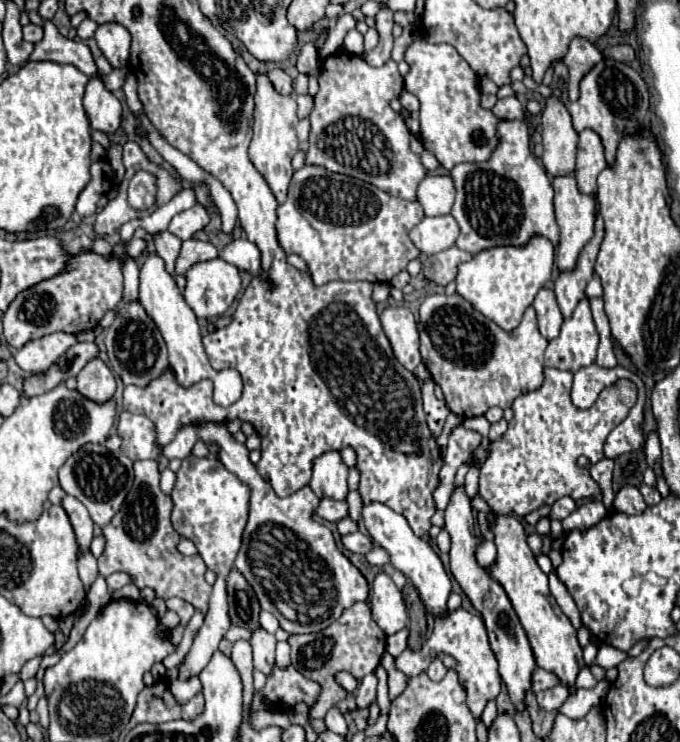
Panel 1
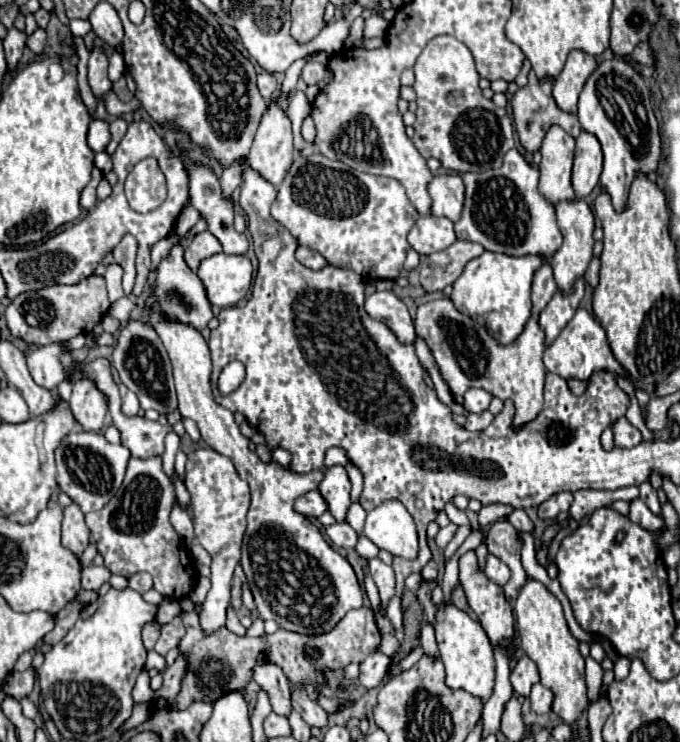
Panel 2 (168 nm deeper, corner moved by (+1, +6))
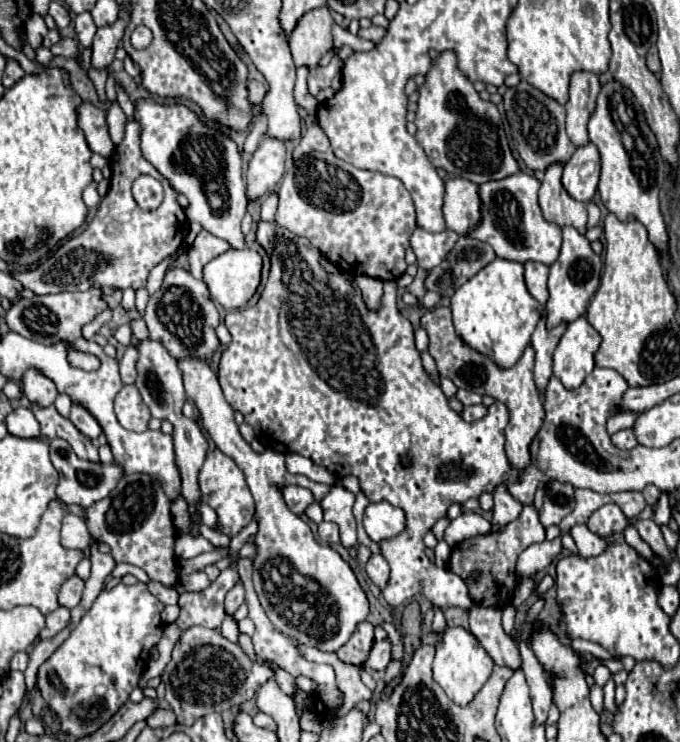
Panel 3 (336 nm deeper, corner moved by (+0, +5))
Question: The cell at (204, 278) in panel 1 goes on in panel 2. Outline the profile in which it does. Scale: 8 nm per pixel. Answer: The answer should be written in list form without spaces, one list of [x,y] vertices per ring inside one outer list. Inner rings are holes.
[[[218,252],[200,262],[198,278],[202,280],[212,306],[234,306],[250,288],[252,264],[246,256],[228,256]]]

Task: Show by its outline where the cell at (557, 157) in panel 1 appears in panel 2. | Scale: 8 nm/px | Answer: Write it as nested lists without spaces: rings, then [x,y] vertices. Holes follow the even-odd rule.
[[[550,126],[542,140],[542,162],[540,162],[540,192],[550,204],[560,200],[574,200],[572,190],[572,162],[574,162],[576,140],[566,134],[560,126]]]

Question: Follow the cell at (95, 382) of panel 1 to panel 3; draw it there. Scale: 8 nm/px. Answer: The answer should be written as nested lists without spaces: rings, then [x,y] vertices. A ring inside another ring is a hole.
[[[73,405],[69,419],[71,419],[71,423],[75,423],[75,427],[77,427],[83,435],[87,435],[91,441],[95,441],[95,439],[101,435],[99,423],[95,421],[95,417],[93,417],[87,409],[83,409],[83,407],[79,407],[79,405]]]

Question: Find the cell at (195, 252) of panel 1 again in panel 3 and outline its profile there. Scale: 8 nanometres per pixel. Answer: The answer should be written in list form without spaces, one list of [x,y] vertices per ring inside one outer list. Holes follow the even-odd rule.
[[[201,231],[195,239],[195,243],[189,247],[187,257],[189,257],[189,265],[191,265],[191,275],[195,279],[203,279],[203,267],[215,259],[217,255],[225,253],[231,245],[225,239],[219,239],[215,235],[211,235],[209,231]]]

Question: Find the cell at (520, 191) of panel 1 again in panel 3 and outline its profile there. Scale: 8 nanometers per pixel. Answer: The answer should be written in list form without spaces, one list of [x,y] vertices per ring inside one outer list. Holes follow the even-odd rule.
[[[517,173],[501,181],[489,181],[479,185],[481,201],[483,201],[483,219],[471,237],[489,243],[497,257],[509,261],[539,261],[543,265],[555,263],[561,249],[561,227],[549,223],[541,215],[541,207],[537,203],[539,181],[531,173]]]

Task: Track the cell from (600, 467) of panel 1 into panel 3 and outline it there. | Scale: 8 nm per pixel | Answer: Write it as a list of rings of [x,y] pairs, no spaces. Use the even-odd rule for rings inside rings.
[[[627,411],[611,415],[609,421],[607,421],[607,433],[613,435],[613,433],[617,433],[621,429],[631,429],[633,423],[635,423],[635,417],[637,417],[637,413],[627,413]]]

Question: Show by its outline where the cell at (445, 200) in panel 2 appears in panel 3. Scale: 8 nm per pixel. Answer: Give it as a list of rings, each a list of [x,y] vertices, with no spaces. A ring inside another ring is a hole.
[[[455,177],[445,181],[443,215],[447,227],[459,235],[469,235],[479,225],[479,185]]]

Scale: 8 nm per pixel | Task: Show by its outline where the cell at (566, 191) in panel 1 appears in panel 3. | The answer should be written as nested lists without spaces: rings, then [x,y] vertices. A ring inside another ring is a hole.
[[[563,227],[563,245],[559,259],[549,267],[549,299],[545,305],[547,311],[547,329],[553,329],[561,323],[571,323],[581,317],[595,295],[601,281],[601,257],[593,253],[585,235],[581,235],[575,227]]]

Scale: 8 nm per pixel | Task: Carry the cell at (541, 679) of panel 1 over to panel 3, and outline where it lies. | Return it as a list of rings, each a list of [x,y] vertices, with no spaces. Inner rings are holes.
[[[475,605],[469,609],[469,631],[481,643],[481,647],[491,655],[497,665],[511,669],[521,667],[521,655],[511,637],[505,635],[501,627],[501,609]]]

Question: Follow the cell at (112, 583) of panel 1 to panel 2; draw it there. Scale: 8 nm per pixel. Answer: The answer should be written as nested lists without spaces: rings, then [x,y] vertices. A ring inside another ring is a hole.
[[[88,566],[82,570],[82,588],[100,590],[104,582],[108,582],[112,572],[106,566]]]

